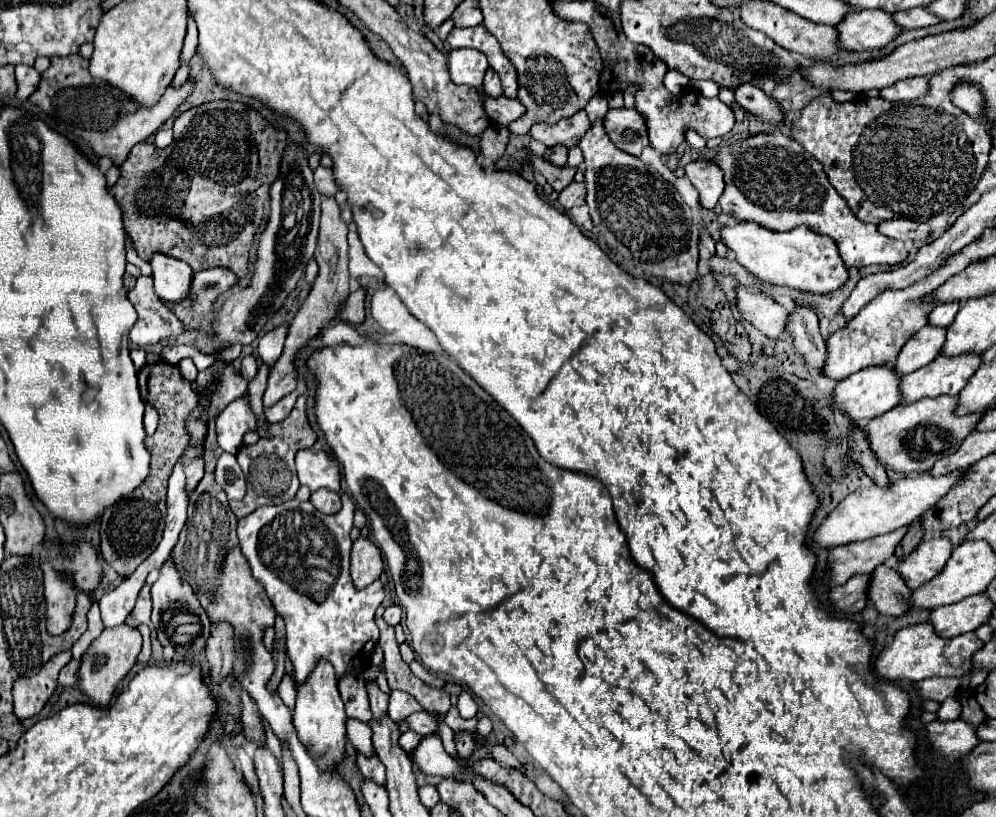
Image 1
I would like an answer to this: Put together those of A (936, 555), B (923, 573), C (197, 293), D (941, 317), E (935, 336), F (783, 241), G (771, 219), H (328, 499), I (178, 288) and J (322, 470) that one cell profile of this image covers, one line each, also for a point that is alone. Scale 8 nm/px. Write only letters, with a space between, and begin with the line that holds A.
A B
C
D
E
F
G
H
I
J

